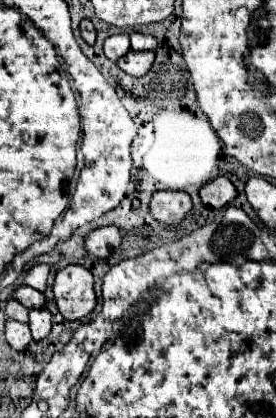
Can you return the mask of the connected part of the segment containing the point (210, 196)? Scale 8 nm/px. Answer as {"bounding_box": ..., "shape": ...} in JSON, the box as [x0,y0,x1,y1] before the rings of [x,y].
{"bounding_box":[200,177,236,209],"shape":[[[216,177],[214,181],[206,183],[200,189],[200,199],[204,205],[212,207],[212,209],[222,209],[228,203],[232,203],[236,199],[236,189],[234,185],[226,179],[226,177]]]}

